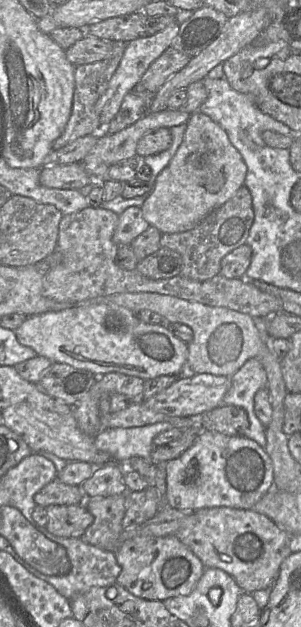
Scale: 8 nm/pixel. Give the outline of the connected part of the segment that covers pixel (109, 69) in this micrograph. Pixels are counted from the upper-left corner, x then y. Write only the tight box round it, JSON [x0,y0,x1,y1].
[53,41,126,150]

